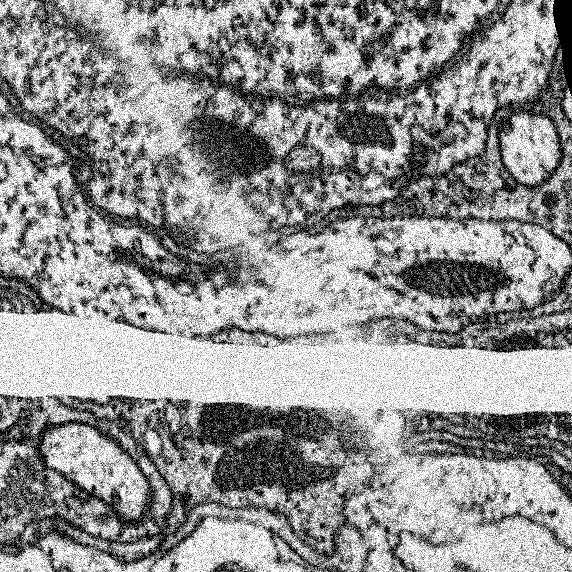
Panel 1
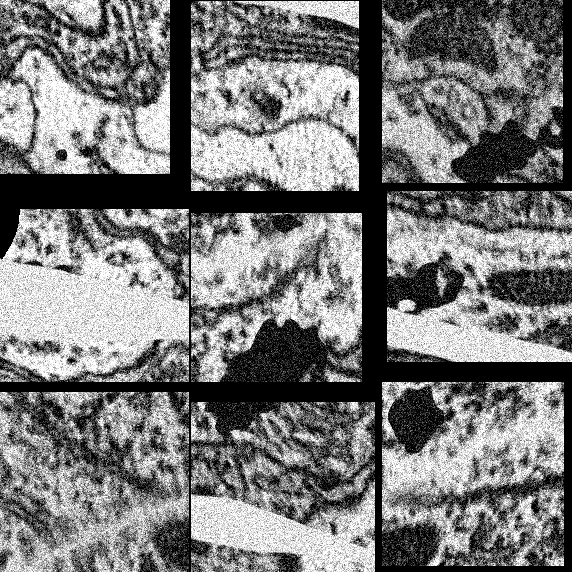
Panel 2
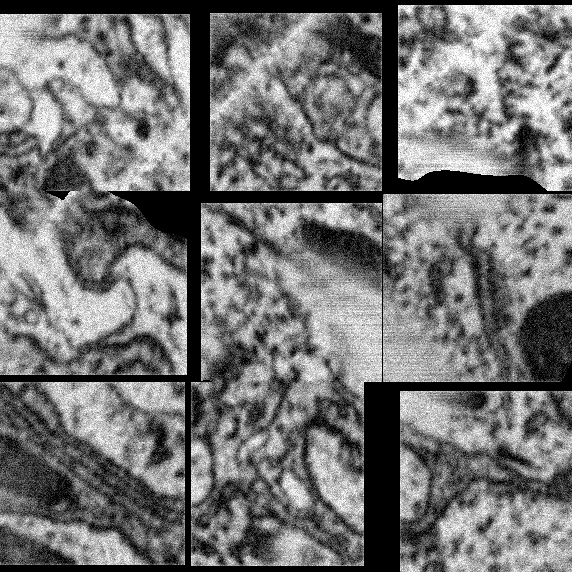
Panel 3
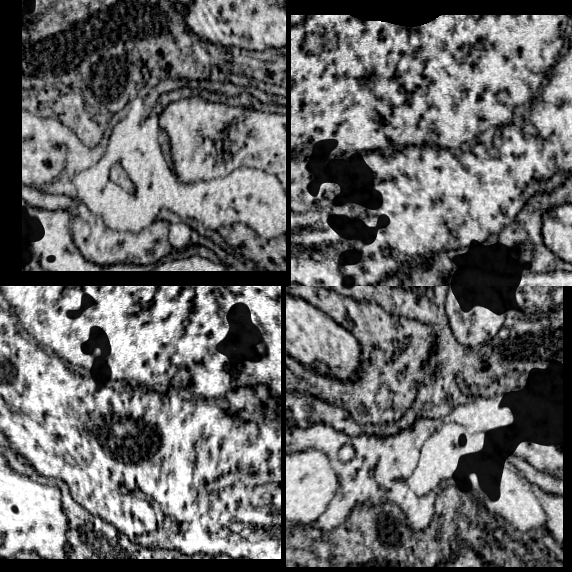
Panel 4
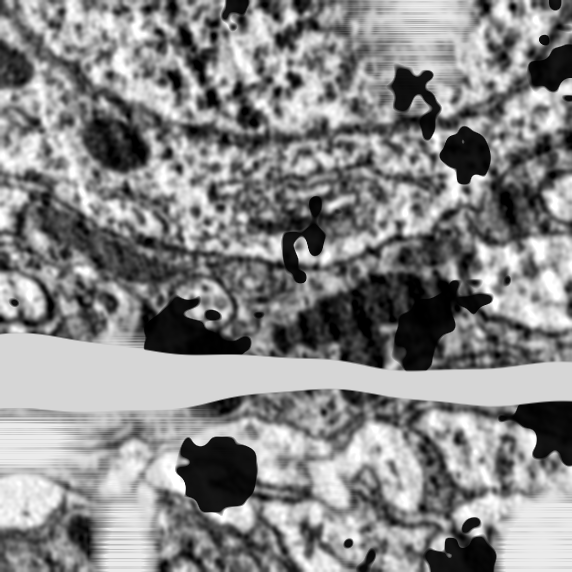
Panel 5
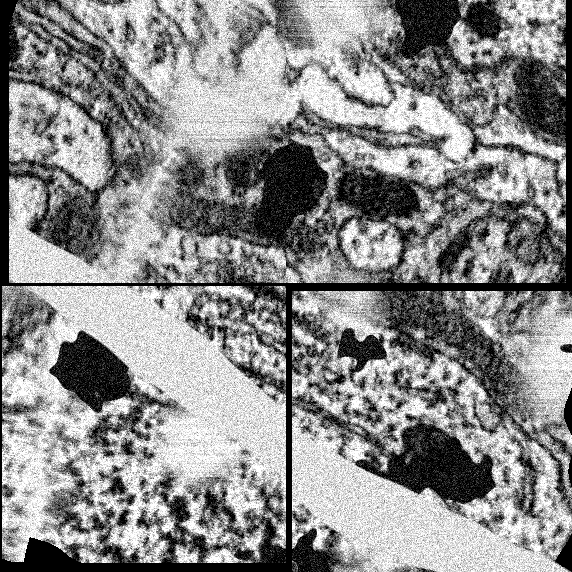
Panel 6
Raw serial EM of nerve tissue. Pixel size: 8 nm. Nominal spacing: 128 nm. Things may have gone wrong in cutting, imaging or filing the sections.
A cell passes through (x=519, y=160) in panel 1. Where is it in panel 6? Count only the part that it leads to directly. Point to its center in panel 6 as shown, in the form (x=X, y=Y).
(x=21, y=202)

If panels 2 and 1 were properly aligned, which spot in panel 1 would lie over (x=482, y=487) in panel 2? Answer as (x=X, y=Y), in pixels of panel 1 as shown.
(x=290, y=100)

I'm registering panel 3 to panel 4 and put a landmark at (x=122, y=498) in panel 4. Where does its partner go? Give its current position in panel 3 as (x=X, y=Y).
(x=399, y=219)

